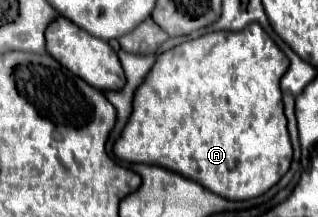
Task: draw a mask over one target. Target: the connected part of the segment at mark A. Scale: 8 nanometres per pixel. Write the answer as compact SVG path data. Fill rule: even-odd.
M258 22L240 32L210 32L160 54L152 74L136 90L132 120L114 144L114 154L124 162L172 168L172 172L180 172L204 188L228 196L228 200L262 196L290 170L292 162L294 150L280 92L280 78L288 66L286 54Z

